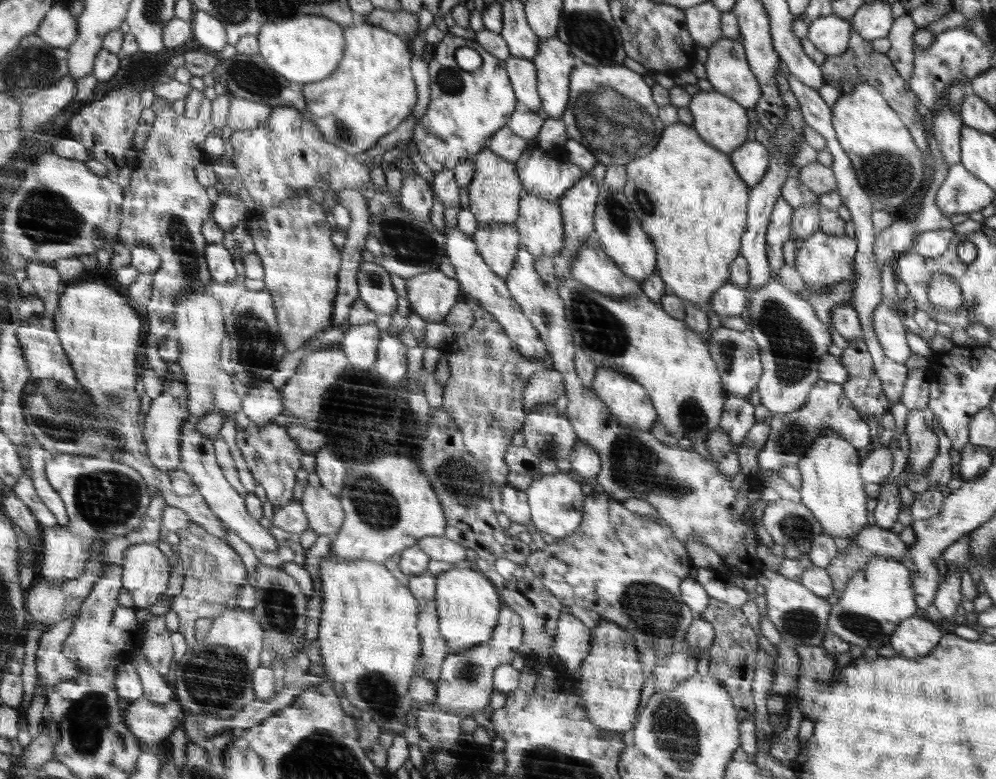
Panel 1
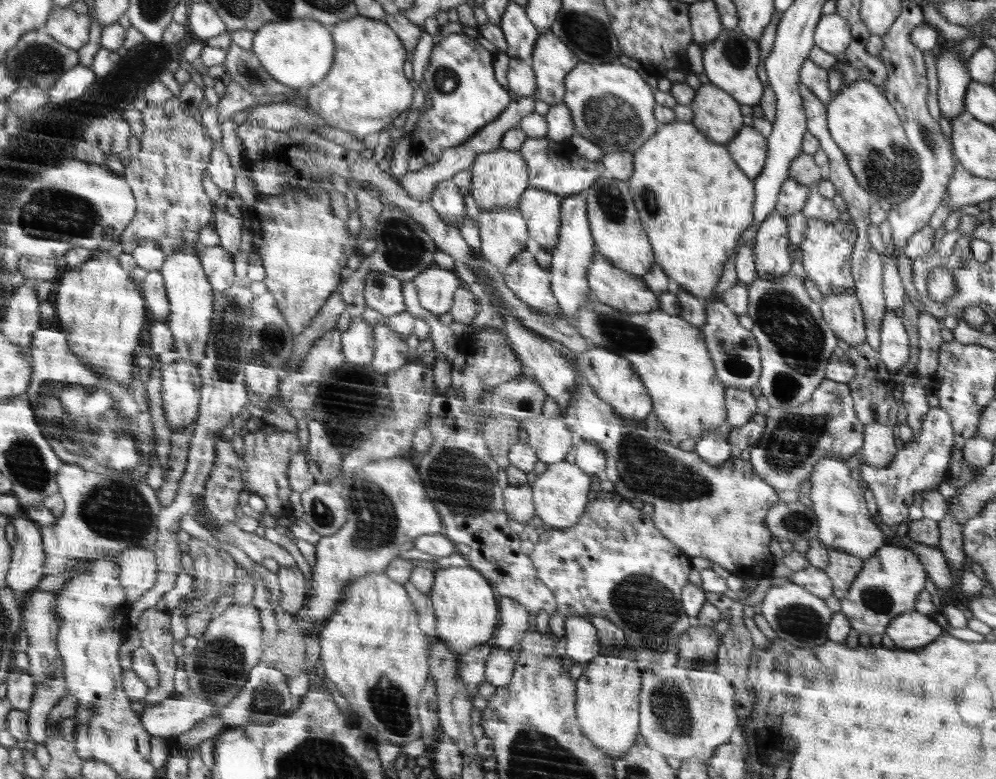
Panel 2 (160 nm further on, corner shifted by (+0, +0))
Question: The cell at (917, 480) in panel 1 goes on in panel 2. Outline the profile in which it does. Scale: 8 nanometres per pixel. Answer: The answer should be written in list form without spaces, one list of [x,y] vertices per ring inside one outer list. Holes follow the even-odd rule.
[[[913,372],[904,381],[904,386],[902,386],[902,402],[903,406],[908,411],[907,420],[905,423],[909,424],[913,430],[914,442],[916,442],[916,437],[919,437],[920,429],[922,428],[922,421],[926,416],[926,413],[930,410],[928,405],[927,395],[920,388],[918,384],[918,378]]]

